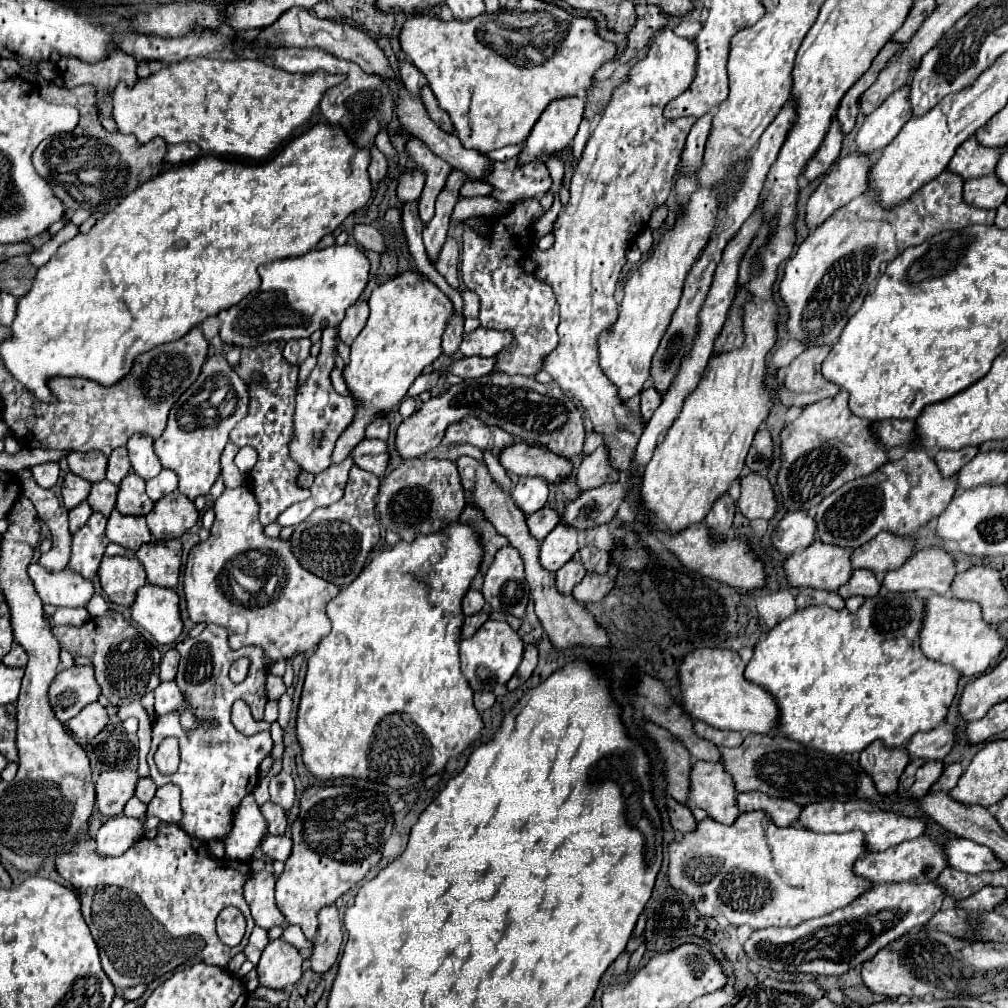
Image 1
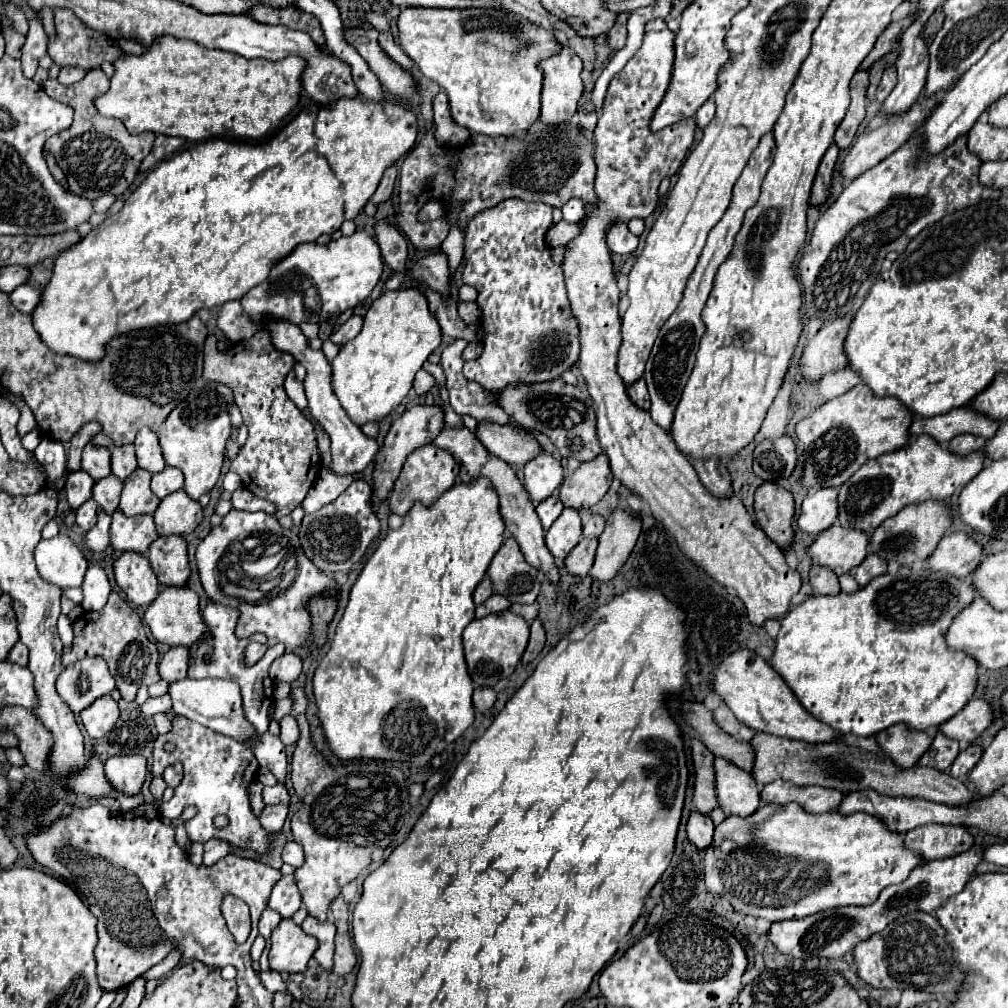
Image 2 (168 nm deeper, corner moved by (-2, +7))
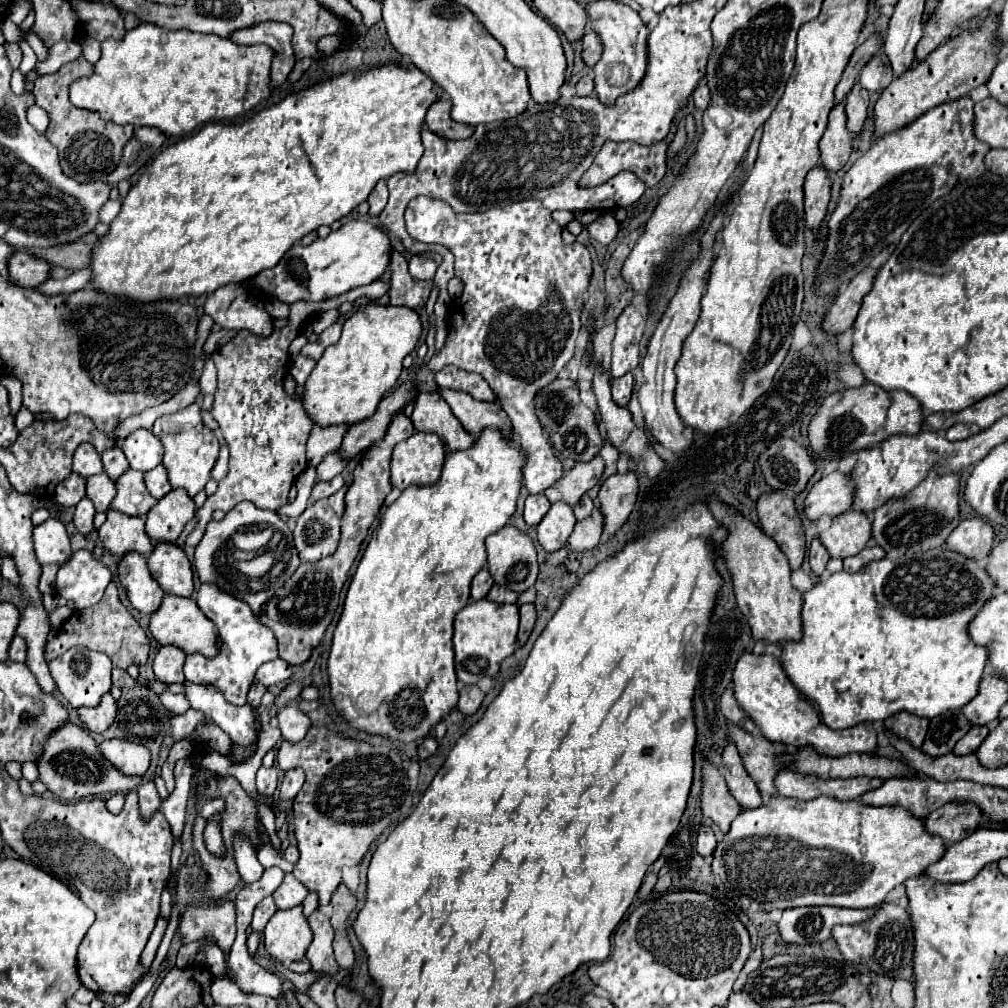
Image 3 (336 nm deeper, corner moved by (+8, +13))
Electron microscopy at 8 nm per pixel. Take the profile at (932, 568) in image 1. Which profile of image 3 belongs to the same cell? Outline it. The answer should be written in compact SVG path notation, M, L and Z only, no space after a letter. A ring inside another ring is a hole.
M979 517L961 521L953 533L947 537L947 549L953 553L961 553L977 563L985 563L993 545L993 529Z

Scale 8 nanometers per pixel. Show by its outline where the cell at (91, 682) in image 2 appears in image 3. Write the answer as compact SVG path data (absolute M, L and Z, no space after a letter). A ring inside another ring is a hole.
M73 647L61 657L49 663L51 677L57 683L59 693L69 701L71 707L95 707L101 695L109 693L111 689L111 659L105 653L89 651L85 647Z

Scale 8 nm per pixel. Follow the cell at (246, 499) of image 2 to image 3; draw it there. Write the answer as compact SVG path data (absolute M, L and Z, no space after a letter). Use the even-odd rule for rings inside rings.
M307 467L301 475L296 479L297 499L291 505L283 505L277 509L277 515L289 515L291 519L297 519L297 515L305 509L309 504L311 490L316 480L316 468Z

